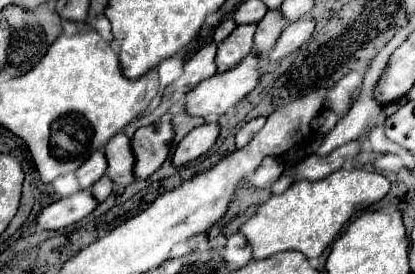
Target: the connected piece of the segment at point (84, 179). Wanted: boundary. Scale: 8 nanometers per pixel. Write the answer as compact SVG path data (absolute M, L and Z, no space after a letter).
M97 150L95 154L91 154L91 158L75 172L77 180L79 180L79 188L91 188L107 170L107 160L105 154L101 150Z

